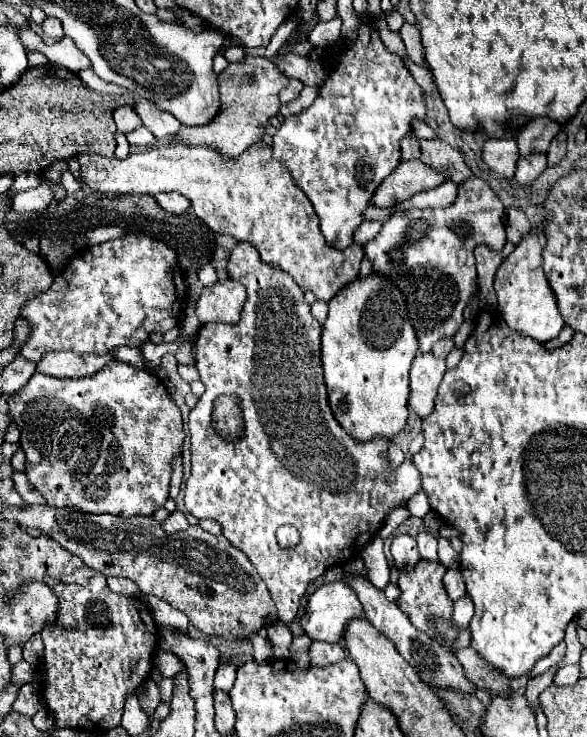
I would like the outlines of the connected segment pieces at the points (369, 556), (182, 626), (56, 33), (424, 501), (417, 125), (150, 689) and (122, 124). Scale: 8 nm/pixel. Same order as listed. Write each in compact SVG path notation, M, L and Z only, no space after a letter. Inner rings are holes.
M378 535L364 547L361 557L368 571L368 579L378 587L384 589L384 585L390 581L390 571L388 571L388 561L383 550L383 539Z
M146 595L144 603L148 603L150 613L152 613L154 621L158 623L158 627L162 627L162 629L172 627L172 629L178 629L178 631L184 631L184 633L188 631L188 619L182 613L178 613L176 609L170 609L162 599Z
M48 17L48 19L42 23L42 29L44 29L44 35L46 35L46 37L52 37L52 39L56 39L56 41L60 41L60 39L64 37L64 29L62 29L60 21L54 19L54 17Z
M424 491L416 493L416 497L408 499L408 509L412 517L424 517L430 511L430 503L428 503L428 495L424 495Z
M414 121L413 132L419 141L432 140L437 137L435 131L430 126L420 121Z
M148 681L148 683L140 689L140 693L138 693L138 701L140 701L140 707L142 707L148 715L152 715L152 713L156 711L158 703L160 703L160 689L158 689L158 685L156 685L154 681Z
M128 105L114 109L112 117L114 117L114 123L116 123L118 131L124 133L124 135L128 135L130 131L134 131L134 129L138 129L138 127L142 125L142 121L140 121L140 117L136 115L136 111L134 111L132 107L128 107Z

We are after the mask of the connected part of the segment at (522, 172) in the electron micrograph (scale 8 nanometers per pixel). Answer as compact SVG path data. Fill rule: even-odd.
M532 153L526 159L520 159L516 165L514 179L520 185L530 185L546 169L546 153Z

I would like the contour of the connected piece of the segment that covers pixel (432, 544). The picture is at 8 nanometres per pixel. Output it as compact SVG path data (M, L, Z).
M420 531L416 535L416 543L418 543L418 551L422 555L422 559L426 561L438 561L438 555L436 555L436 537L428 531Z

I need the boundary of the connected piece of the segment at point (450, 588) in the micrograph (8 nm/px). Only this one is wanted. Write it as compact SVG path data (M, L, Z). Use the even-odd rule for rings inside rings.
M448 569L446 571L446 575L444 575L444 587L446 587L448 595L452 597L452 601L456 601L458 597L462 597L466 593L466 585L464 585L458 569Z

